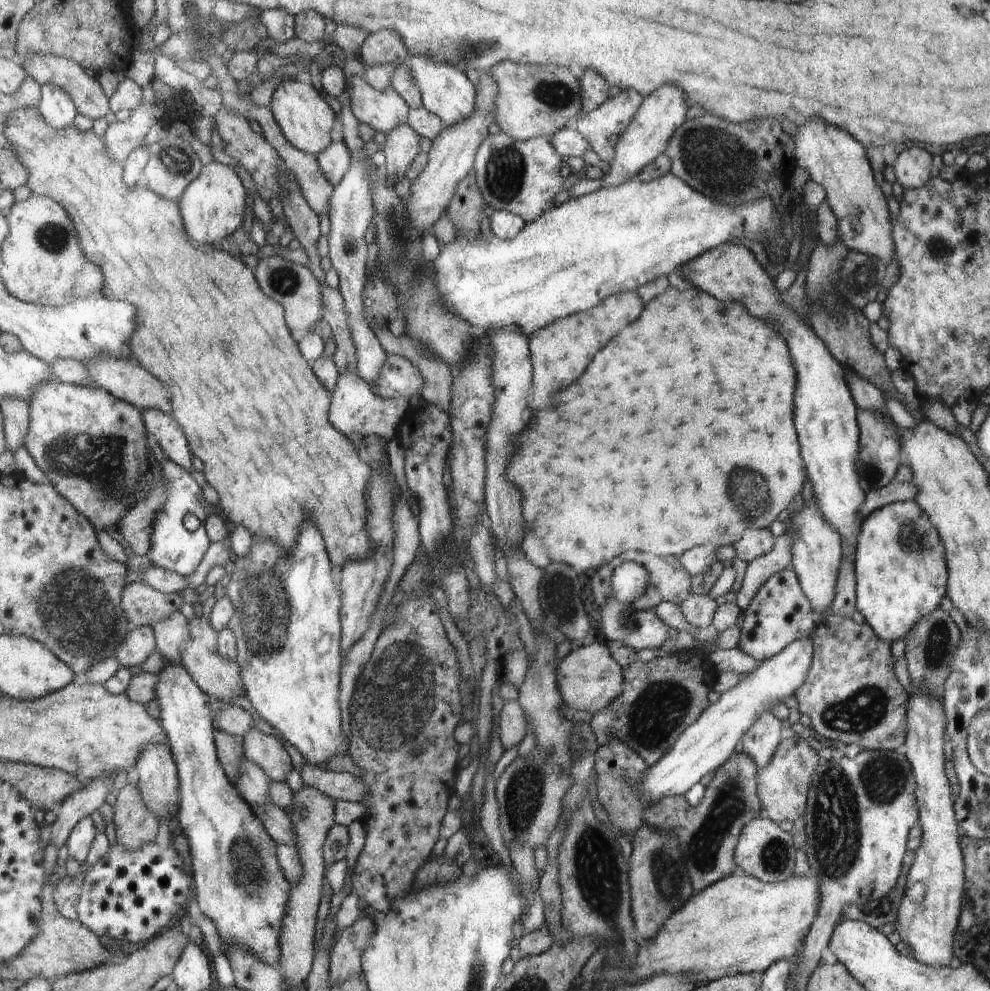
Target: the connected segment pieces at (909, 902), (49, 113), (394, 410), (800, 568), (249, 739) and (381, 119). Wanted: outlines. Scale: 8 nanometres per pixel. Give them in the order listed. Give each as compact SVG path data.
M922 686L914 690L909 698L911 705L910 715L907 720L910 721L907 729L907 744L903 751L904 756L911 764L915 774L915 784L918 784L918 790L915 796L918 798L918 808L920 810L920 827L923 831L921 846L915 851L916 858L910 872L908 872L908 888L910 892L916 884L924 886L924 896L920 902L914 902L910 894L902 900L900 914L898 914L898 924L900 924L900 936L902 941L909 944L913 950L913 956L916 961L932 967L950 967L952 960L952 936L958 926L958 914L962 906L962 892L965 892L965 864L962 864L962 848L958 846L958 834L956 834L957 818L954 818L955 810L952 810L952 798L950 798L950 788L948 786L947 774L944 774L944 754L942 754L942 742L944 742L944 718L942 718L942 706L936 702L936 698L931 696L931 690Z
M52 84L43 86L43 98L38 108L54 128L74 126L79 114L71 94Z
M352 372L338 375L336 390L331 394L332 424L340 428L346 436L379 436L390 441L397 437L398 426L403 420L409 402L406 398L395 398L394 401L376 396L366 381Z
M815 498L810 505L804 504L800 513L794 512L787 522L788 530L795 532L795 544L792 548L791 567L798 574L800 586L807 600L811 602L812 610L826 611L831 607L836 595L838 576L842 565L842 550L840 550L840 536L838 529L826 520L815 504Z
M252 726L245 737L245 751L248 760L252 760L266 777L276 783L284 783L293 770L290 755L282 745L282 740L273 734L265 734Z
M351 78L351 108L360 123L365 123L380 136L388 135L407 123L411 108L394 89L379 92L368 85L366 78Z

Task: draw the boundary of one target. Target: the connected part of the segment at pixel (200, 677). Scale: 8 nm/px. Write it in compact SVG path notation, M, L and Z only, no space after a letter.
M195 615L189 621L192 634L190 642L182 654L182 662L200 688L203 688L204 692L210 696L224 702L232 702L234 698L244 696L247 693L247 688L244 682L243 668L240 668L238 661L228 660L228 657L220 654L220 633L212 626L211 618Z

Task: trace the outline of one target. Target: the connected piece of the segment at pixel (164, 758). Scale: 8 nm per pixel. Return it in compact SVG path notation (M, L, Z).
M150 744L137 764L139 792L147 806L167 820L178 816L182 805L179 767L170 744Z

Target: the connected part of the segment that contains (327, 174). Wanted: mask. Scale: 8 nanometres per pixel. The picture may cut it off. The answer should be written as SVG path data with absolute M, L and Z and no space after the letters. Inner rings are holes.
M336 141L321 151L316 158L321 174L332 187L336 187L345 178L352 160L343 142Z

